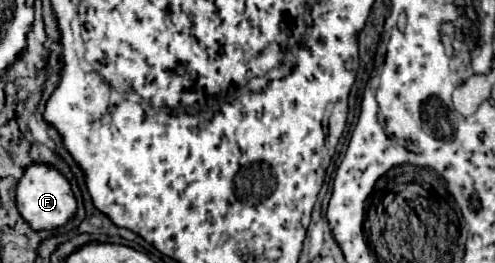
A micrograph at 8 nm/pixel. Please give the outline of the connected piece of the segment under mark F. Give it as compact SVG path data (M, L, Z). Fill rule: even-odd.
M31 164L27 166L17 186L17 208L33 230L51 230L63 226L75 214L77 202L71 192L69 180L61 176L59 170L45 164Z

